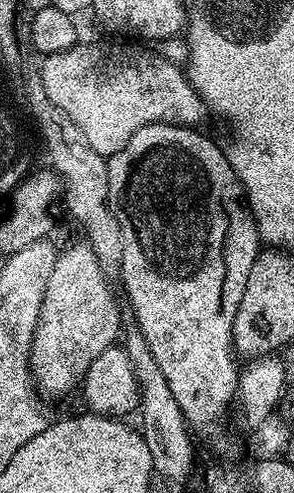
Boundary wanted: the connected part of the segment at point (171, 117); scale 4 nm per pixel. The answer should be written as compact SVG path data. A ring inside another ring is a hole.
M128 40L116 41L120 42L88 42L85 46L77 44L66 52L49 54L43 59L44 67L38 70L50 100L78 126L90 147L105 156L117 154L119 150L126 148L134 132L155 122L199 127L199 122L206 115L206 107L199 92L189 82L187 73L156 54L152 48L145 48Z

